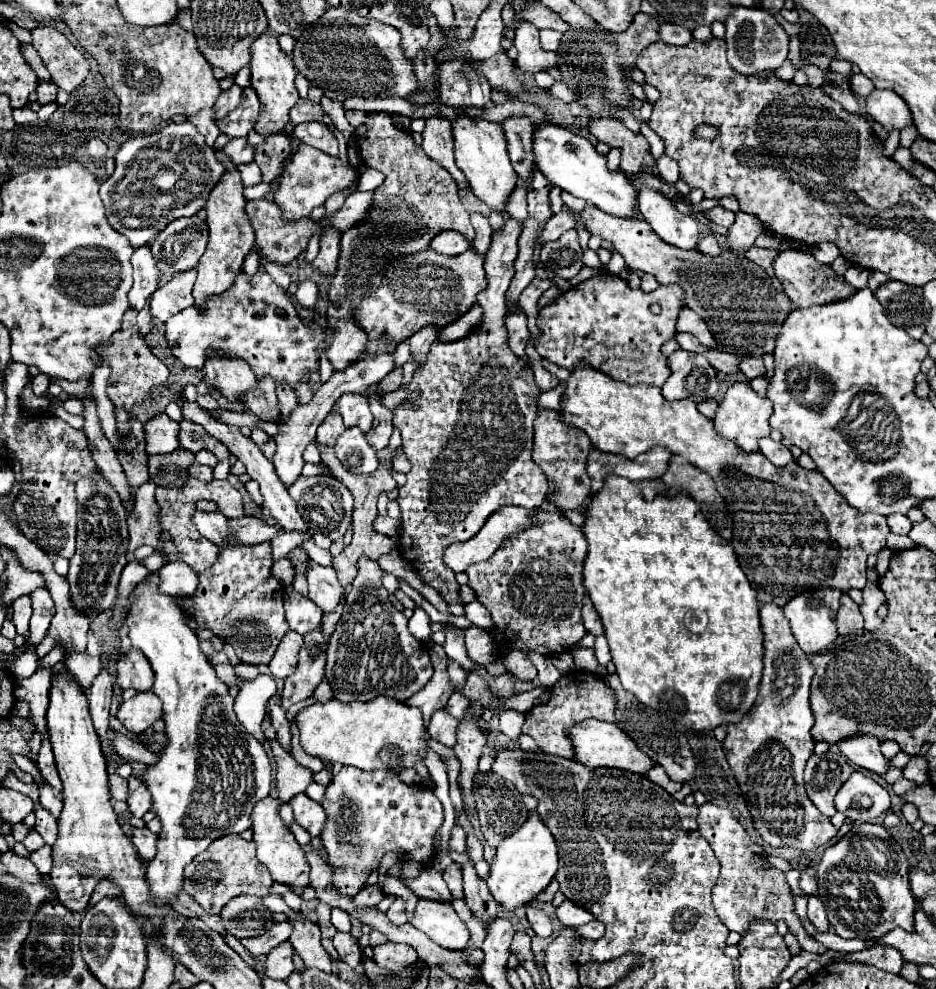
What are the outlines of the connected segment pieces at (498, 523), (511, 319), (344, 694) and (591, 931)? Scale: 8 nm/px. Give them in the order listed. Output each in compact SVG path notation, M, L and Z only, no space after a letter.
M518 506L500 508L488 518L488 522L474 538L450 544L444 550L442 562L446 562L446 566L454 572L464 572L470 564L488 560L510 534L530 526L530 516L534 512L536 510L524 510Z
M514 304L510 306L510 312L508 318L506 318L506 330L508 330L508 346L510 350L514 350L514 354L518 354L518 358L524 358L528 360L524 348L526 348L526 342L530 338L530 332L526 328L526 316L520 312L520 306Z
M360 556L356 568L358 574L348 592L348 604L326 650L326 680L334 690L334 698L366 702L380 694L396 698L396 690L426 686L434 674L428 646L408 632L406 616L392 606L390 594L382 586L382 568L368 556Z
M592 920L592 922L588 922L588 924L582 924L582 926L578 926L576 930L578 930L578 934L580 934L584 940L598 940L598 938L604 934L604 926L602 926L602 922L598 922L598 920Z

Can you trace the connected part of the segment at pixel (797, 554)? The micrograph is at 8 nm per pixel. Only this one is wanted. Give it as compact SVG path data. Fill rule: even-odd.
M576 366L566 380L566 390L560 400L560 416L568 426L580 428L588 434L594 448L600 452L622 454L624 458L636 458L642 452L648 452L652 446L666 446L674 454L684 456L690 464L704 470L712 476L718 486L718 492L724 496L728 510L734 518L734 536L732 548L740 562L742 570L748 576L750 586L758 594L758 602L774 602L784 606L794 596L822 588L834 586L842 592L852 588L864 588L866 584L866 558L870 554L878 554L886 546L886 536L890 528L886 518L880 514L862 514L854 510L846 498L842 498L820 472L808 472L796 462L790 462L784 468L770 464L760 452L746 452L736 446L734 442L722 438L716 430L712 420L702 416L696 404L686 400L666 402L660 388L646 386L646 384L626 384L616 382L610 376L594 370L592 366Z

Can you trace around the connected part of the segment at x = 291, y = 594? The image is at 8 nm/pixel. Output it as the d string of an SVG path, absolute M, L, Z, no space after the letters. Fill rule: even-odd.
M292 588L284 594L284 608L286 608L286 620L290 624L290 630L298 632L300 636L306 636L308 632L314 632L320 626L322 610L310 598L304 598L296 594Z

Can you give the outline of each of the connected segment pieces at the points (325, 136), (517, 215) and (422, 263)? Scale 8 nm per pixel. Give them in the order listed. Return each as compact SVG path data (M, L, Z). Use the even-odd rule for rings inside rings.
M302 122L294 128L294 136L308 146L314 146L330 156L338 156L338 140L324 122Z
M518 178L516 186L514 186L514 194L510 194L510 202L506 204L506 212L510 214L510 218L514 218L518 222L526 222L526 218L528 218L526 194L528 194L528 186L526 186L526 182L522 182L522 178Z
M426 248L392 260L382 286L362 296L362 302L354 308L354 318L358 318L358 326L368 334L368 354L380 354L382 350L394 350L420 328L442 328L456 322L476 304L476 294L482 290L486 290L482 254L468 248L464 254L450 258Z

